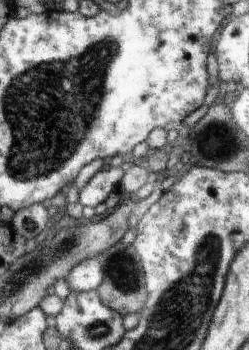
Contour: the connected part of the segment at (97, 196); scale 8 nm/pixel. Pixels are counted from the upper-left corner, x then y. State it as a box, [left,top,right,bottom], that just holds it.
[79,165,122,208]

